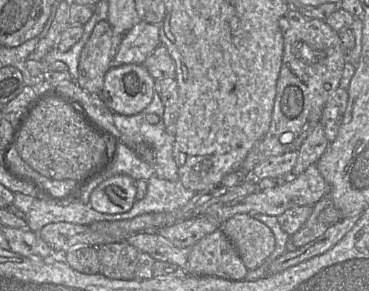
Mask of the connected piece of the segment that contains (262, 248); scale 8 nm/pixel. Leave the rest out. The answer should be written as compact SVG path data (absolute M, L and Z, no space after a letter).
M236 214L219 226L236 248L248 270L260 267L275 248L268 226L248 214Z

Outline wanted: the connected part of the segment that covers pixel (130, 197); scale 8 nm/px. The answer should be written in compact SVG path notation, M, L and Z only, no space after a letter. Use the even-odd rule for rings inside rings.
M120 174L104 179L90 194L89 205L105 214L129 211L136 201L136 180Z

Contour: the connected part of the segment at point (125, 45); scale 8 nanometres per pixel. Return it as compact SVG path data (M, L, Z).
M139 21L122 36L112 66L143 64L158 45L159 25Z

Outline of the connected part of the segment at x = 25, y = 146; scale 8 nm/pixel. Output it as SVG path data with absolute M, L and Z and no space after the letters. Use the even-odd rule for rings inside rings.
M48 98L33 110L19 134L16 148L20 157L44 177L76 180L104 160L106 141L65 101Z

